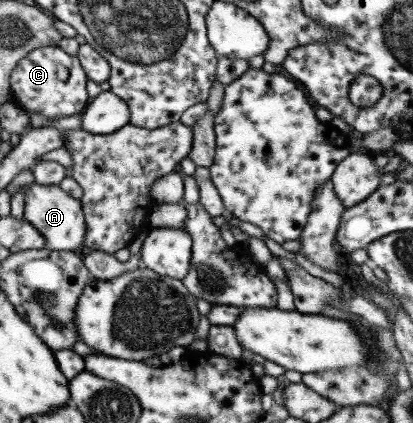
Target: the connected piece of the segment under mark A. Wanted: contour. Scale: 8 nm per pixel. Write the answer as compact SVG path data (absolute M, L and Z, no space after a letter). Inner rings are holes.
M31 183L23 189L24 209L22 219L27 220L42 236L44 247L50 251L72 251L82 255L85 237L85 218L80 200L69 197L58 185L37 185Z

